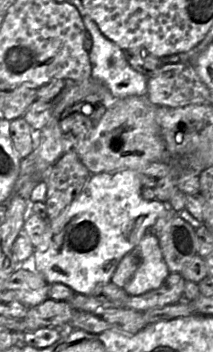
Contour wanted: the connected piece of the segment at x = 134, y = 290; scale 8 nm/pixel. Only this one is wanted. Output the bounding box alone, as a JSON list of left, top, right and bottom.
[123,231,170,296]

